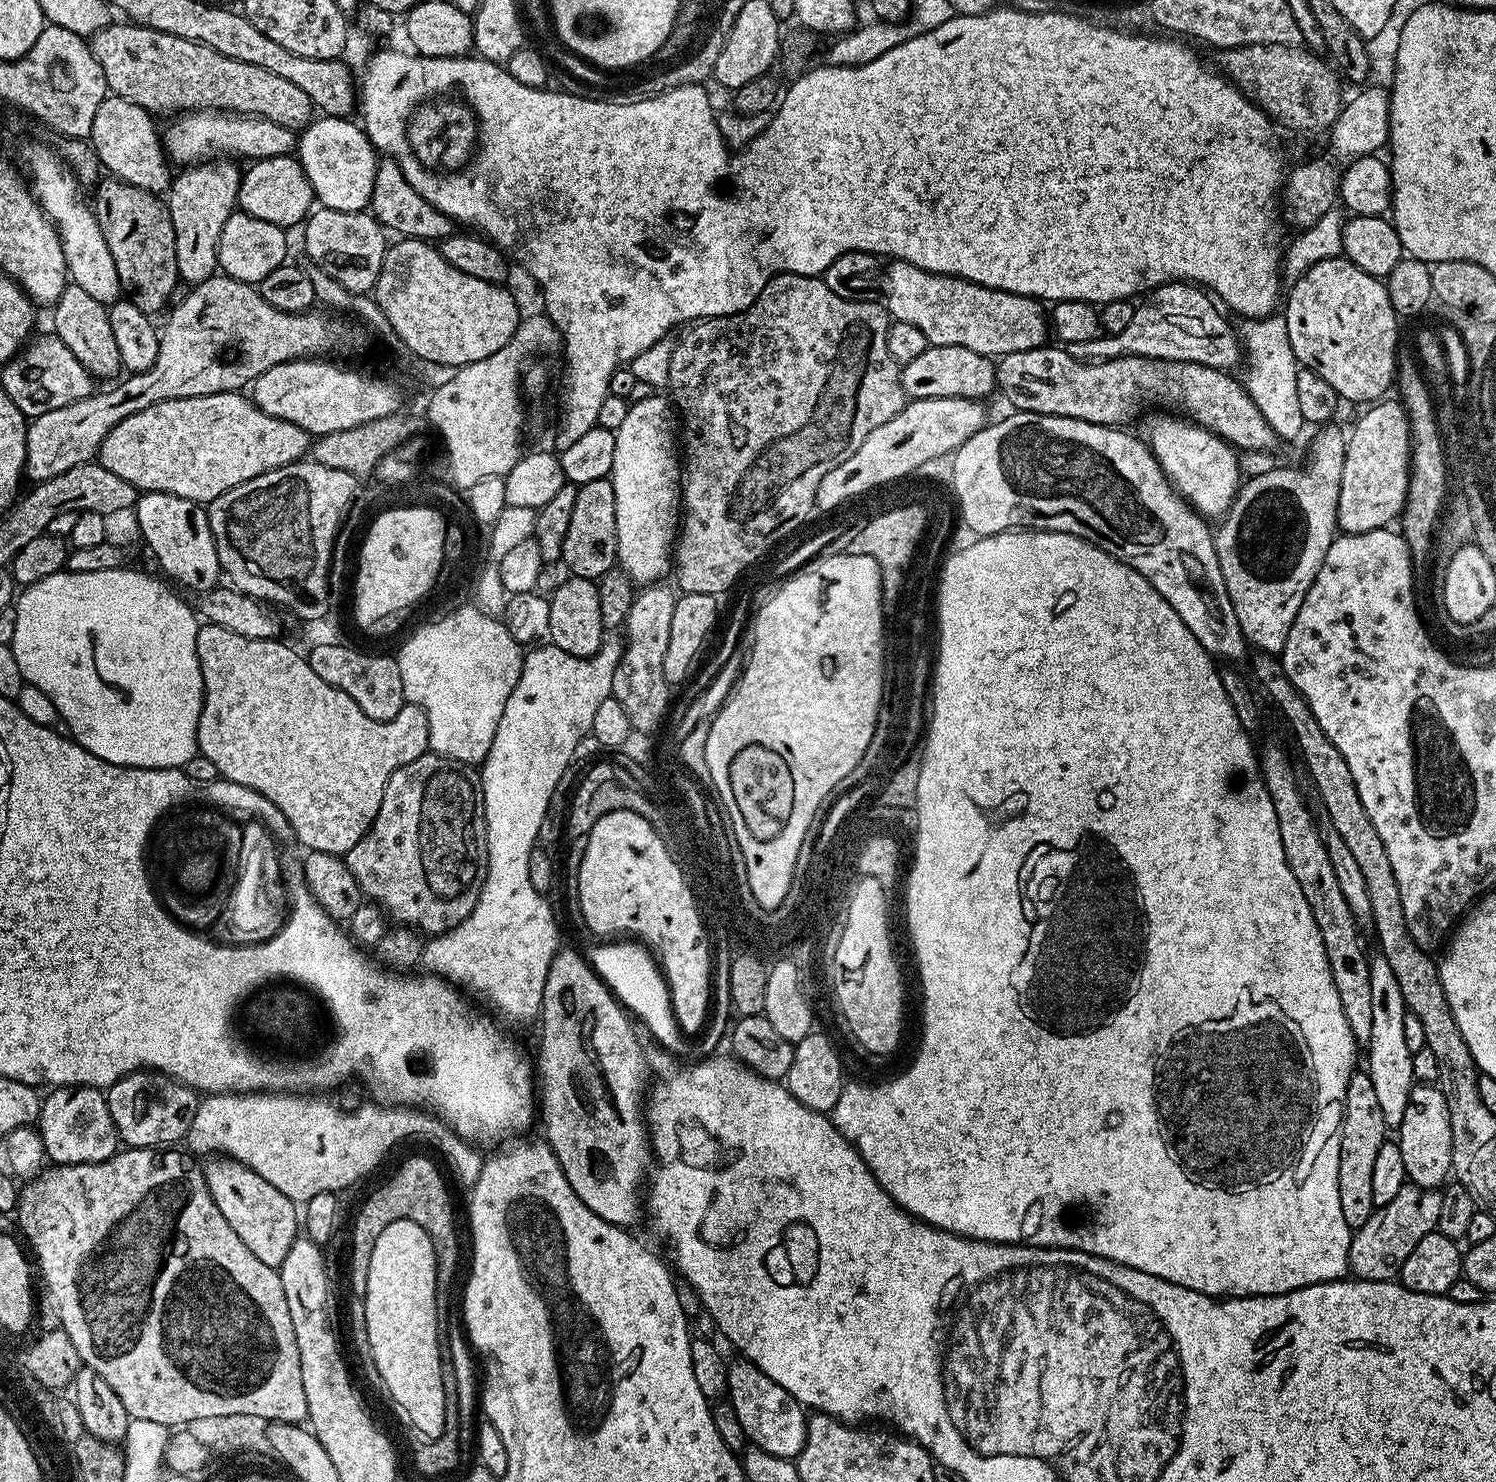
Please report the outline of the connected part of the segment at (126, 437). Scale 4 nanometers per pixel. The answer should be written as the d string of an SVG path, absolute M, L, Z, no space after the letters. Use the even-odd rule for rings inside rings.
M219 392L158 402L154 406L146 406L146 410L138 410L138 414L130 414L130 418L122 418L122 422L118 422L118 426L114 426L100 444L98 463L132 483L141 493L165 492L207 506L214 498L226 494L226 490L242 482L250 482L250 478L258 478L258 474L305 459L312 441L313 437L302 430L302 426L294 426L294 422L266 414L247 395Z

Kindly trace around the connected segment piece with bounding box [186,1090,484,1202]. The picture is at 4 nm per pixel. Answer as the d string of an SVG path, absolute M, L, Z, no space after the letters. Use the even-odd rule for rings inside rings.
M275 1090L205 1095L197 1103L196 1113L190 1122L186 1137L186 1144L189 1144L187 1147L193 1153L231 1156L233 1160L254 1170L254 1174L266 1178L270 1186L282 1190L282 1194L286 1194L286 1198L294 1202L307 1202L314 1198L314 1194L323 1192L343 1193L343 1188L348 1188L351 1184L358 1183L363 1176L370 1175L383 1162L384 1155L407 1136L424 1135L428 1140L436 1140L437 1146L452 1159L452 1168L456 1171L457 1178L465 1186L478 1182L478 1174L484 1165L482 1156L472 1149L475 1147L469 1141L457 1136L435 1115L412 1106L381 1106L376 1102L364 1104L353 1112L343 1112L338 1105L331 1104L328 1100L319 1100L318 1097L316 1094L285 1094Z

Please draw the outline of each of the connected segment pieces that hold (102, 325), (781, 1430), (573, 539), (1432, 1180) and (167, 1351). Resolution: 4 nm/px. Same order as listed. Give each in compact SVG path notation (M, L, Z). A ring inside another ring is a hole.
M70 282L62 290L51 312L52 324L56 327L53 328L55 336L62 342L66 342L70 354L74 354L74 358L78 358L82 366L86 366L90 375L98 380L121 375L122 365L118 354L118 342L114 342L108 308L102 302L97 302L93 296L86 294L82 286Z
M743 1358L737 1361L728 1365L727 1399L738 1414L738 1422L742 1422L745 1437L766 1454L787 1460L799 1456L808 1433L805 1409L774 1378L766 1378L758 1366Z
M605 478L579 485L574 498L574 510L570 514L570 527L566 529L566 542L562 542L562 564L569 568L572 576L595 582L602 574L617 567L617 550L618 522L611 479Z
M1420 1082L1413 1087L1398 1135L1408 1180L1422 1188L1439 1189L1452 1172L1452 1135L1446 1098L1435 1083Z
M125 1147L109 1160L97 1164L48 1166L19 1189L14 1216L20 1219L24 1236L36 1251L46 1289L59 1301L60 1328L69 1335L81 1361L100 1374L118 1394L131 1418L187 1426L196 1418L254 1414L267 1422L303 1425L308 1418L308 1407L306 1390L302 1390L302 1362L298 1358L298 1338L294 1338L294 1322L290 1322L290 1306L286 1306L280 1273L254 1258L254 1254L246 1250L246 1242L230 1230L230 1222L222 1218L222 1210L218 1210L214 1198L210 1198L201 1165L195 1164L187 1151L172 1151L176 1150Z

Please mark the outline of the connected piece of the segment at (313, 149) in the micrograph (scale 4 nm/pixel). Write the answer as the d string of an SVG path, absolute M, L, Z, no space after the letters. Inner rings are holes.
M316 118L302 132L300 165L308 175L313 197L325 208L364 210L372 202L378 152L368 143L363 127L352 128L352 122L348 118Z

